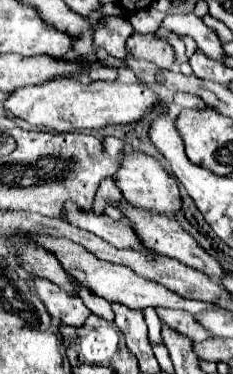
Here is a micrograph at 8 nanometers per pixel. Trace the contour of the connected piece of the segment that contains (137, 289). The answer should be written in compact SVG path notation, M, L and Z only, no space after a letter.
M34 234L30 236L36 244L40 244L42 248L46 248L48 252L52 252L58 262L64 266L66 272L74 274L74 278L78 278L78 282L82 282L86 288L90 288L96 296L108 300L108 302L118 302L118 304L124 304L132 310L144 310L148 306L164 306L164 308L178 308L178 310L188 310L192 314L198 314L206 308L210 308L212 304L208 302L200 302L200 300L188 300L188 298L182 298L178 296L176 292L152 282L152 280L146 280L144 276L138 276L136 272L132 272L130 268L126 266L120 266L120 264L112 264L112 262L104 262L100 258L96 258L90 250L86 250L84 246L68 240L68 238L62 238L62 236L50 236L50 234Z

